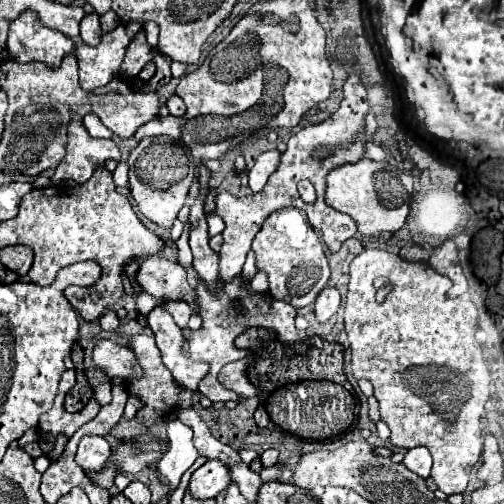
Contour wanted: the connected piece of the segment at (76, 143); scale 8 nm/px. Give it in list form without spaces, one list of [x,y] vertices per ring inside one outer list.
[[[74,116],[68,126],[68,146],[66,156],[58,164],[56,174],[52,176],[52,184],[60,184],[62,180],[74,180],[78,184],[90,180],[96,168],[104,166],[106,160],[120,162],[120,150],[112,140],[90,138],[86,128],[82,126],[82,118]]]

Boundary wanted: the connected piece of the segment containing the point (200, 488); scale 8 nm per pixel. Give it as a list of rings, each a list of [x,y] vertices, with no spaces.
[[[208,460],[192,474],[190,492],[198,500],[216,498],[222,490],[230,486],[230,482],[232,482],[230,468],[226,468],[226,464],[222,464],[220,460]]]

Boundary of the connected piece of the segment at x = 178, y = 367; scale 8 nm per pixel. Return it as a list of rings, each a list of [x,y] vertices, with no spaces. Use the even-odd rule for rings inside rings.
[[[162,306],[148,314],[148,326],[154,330],[156,346],[162,354],[164,366],[172,372],[174,380],[190,390],[198,390],[198,382],[210,372],[210,364],[196,364],[192,358],[186,358],[182,350],[182,330]]]

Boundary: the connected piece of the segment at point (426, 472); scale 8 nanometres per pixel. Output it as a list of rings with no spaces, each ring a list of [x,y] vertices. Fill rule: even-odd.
[[[412,448],[406,452],[404,458],[404,466],[412,472],[416,472],[422,478],[430,476],[430,468],[432,468],[432,456],[426,448]]]

